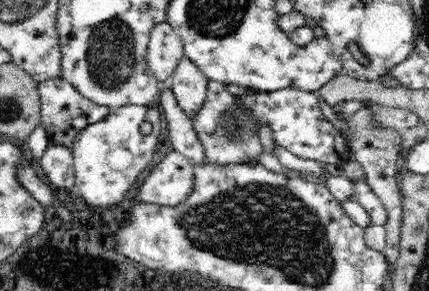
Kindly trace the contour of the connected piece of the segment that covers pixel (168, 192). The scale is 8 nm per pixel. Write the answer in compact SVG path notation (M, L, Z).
M170 152L150 170L144 182L136 188L134 198L142 203L162 206L180 204L192 188L195 166L178 152Z

